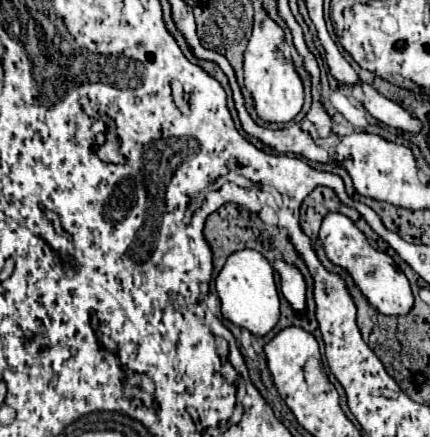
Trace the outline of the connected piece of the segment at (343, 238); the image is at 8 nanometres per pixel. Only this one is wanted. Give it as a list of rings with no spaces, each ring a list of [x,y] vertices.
[[[329,213],[323,219],[319,239],[323,241],[327,257],[335,265],[339,265],[351,273],[351,277],[355,279],[355,283],[359,285],[363,295],[369,299],[369,303],[379,313],[383,313],[383,315],[407,315],[411,311],[413,293],[411,293],[411,287],[409,287],[405,273],[395,265],[395,261],[387,253],[373,249],[369,245],[367,237],[363,235],[363,231],[357,229],[357,225],[349,217],[345,217],[341,213]]]

